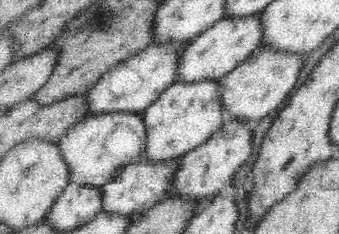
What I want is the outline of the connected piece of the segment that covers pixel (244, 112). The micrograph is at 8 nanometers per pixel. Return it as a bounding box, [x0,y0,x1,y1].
[218,47,305,126]

